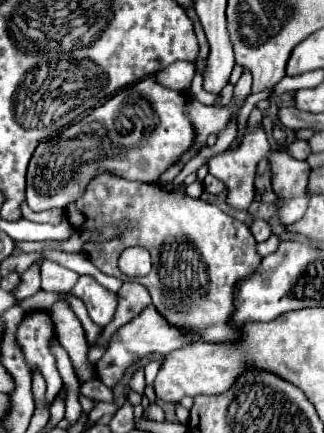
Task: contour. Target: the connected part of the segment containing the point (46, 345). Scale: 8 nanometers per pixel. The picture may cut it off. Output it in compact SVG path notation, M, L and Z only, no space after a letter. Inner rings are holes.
M44 310L28 312L18 328L18 344L24 352L28 366L40 368L46 378L46 384L48 384L46 400L48 402L52 402L64 386L62 378L56 370L54 356L50 352L50 338L52 336L54 336L54 324L52 324L50 314Z

